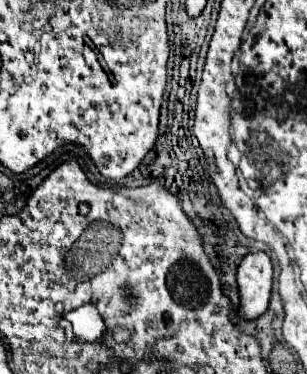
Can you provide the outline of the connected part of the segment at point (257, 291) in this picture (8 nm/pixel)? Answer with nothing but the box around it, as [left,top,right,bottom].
[237,252,273,320]

